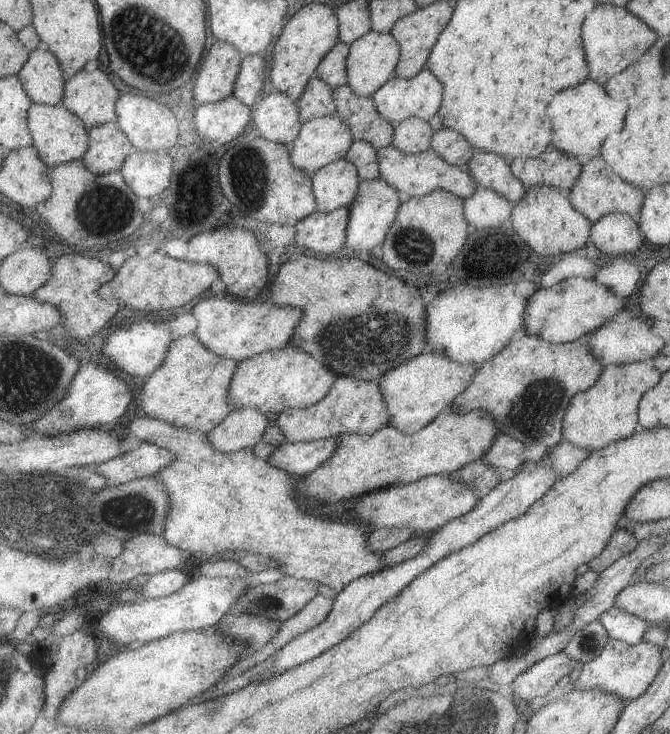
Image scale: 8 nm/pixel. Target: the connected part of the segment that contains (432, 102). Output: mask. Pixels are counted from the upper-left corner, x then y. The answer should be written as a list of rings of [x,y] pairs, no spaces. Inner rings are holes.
[[[423,68],[416,77],[410,79],[392,76],[372,97],[379,109],[379,114],[382,114],[389,124],[395,126],[406,118],[413,117],[427,121],[435,112],[438,112],[439,102],[442,101],[441,92],[444,92],[441,83],[432,71]]]

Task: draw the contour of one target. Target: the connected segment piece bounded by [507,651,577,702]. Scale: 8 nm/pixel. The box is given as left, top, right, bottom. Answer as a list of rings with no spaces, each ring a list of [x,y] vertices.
[[[563,651],[546,656],[517,674],[507,685],[507,692],[525,702],[541,697],[561,676],[567,676],[576,664],[575,660],[569,660]]]

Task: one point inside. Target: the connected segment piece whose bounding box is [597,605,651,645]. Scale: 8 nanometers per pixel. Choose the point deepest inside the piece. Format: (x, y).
(619, 625)

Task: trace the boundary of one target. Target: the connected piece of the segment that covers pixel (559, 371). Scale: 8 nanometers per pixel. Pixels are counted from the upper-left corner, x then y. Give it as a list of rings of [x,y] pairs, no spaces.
[[[519,330],[493,358],[477,366],[469,386],[451,400],[449,412],[482,410],[503,436],[526,447],[543,444],[548,449],[562,441],[561,420],[569,399],[593,386],[601,368],[581,340],[555,344]]]

